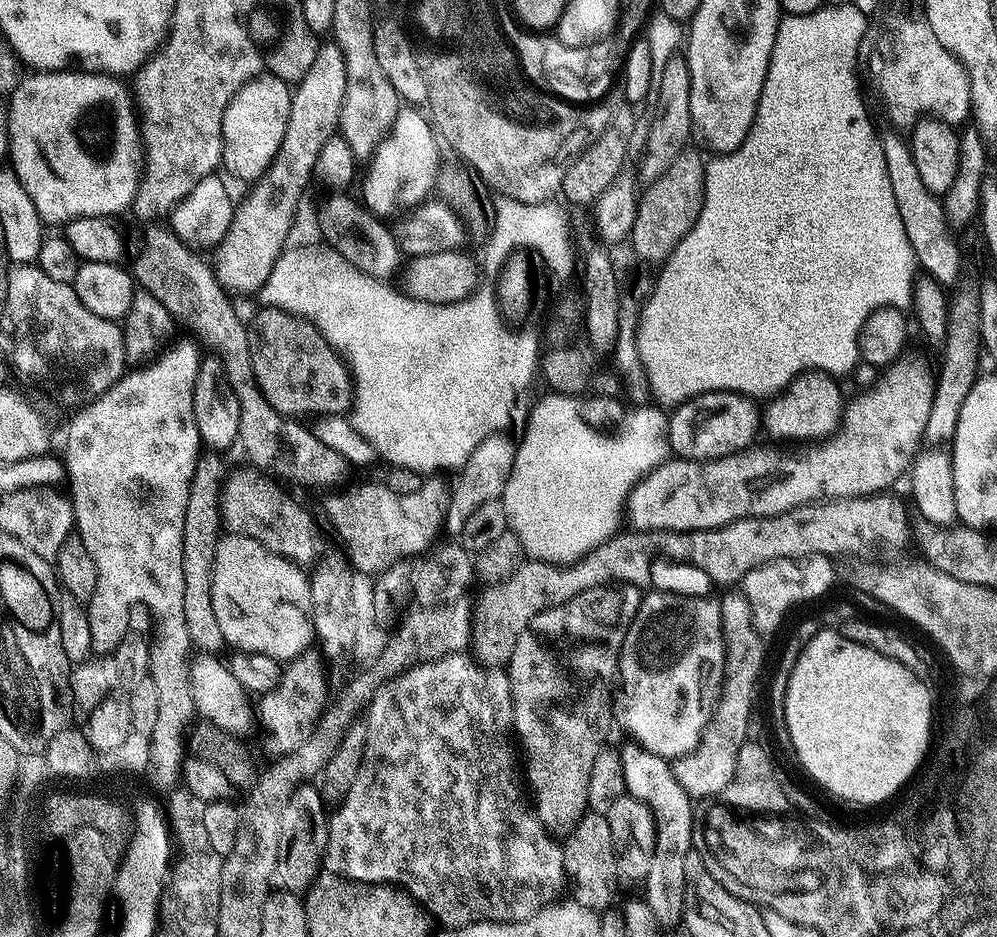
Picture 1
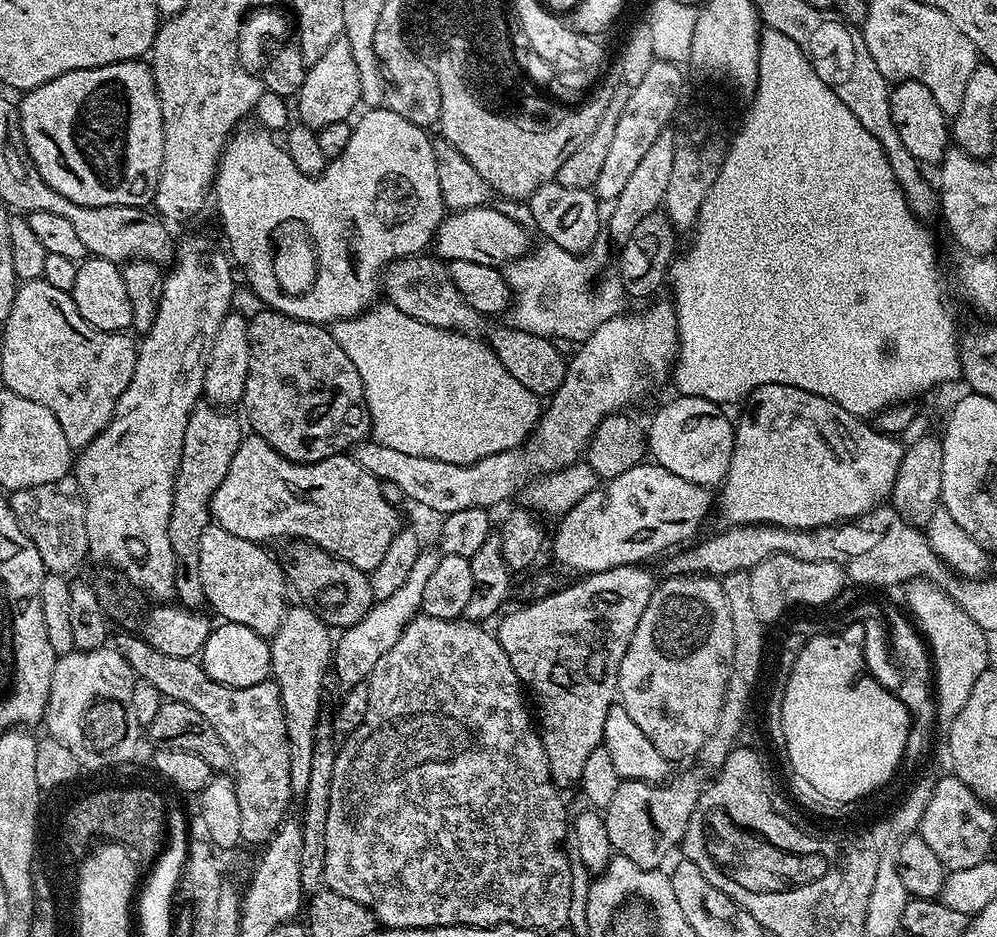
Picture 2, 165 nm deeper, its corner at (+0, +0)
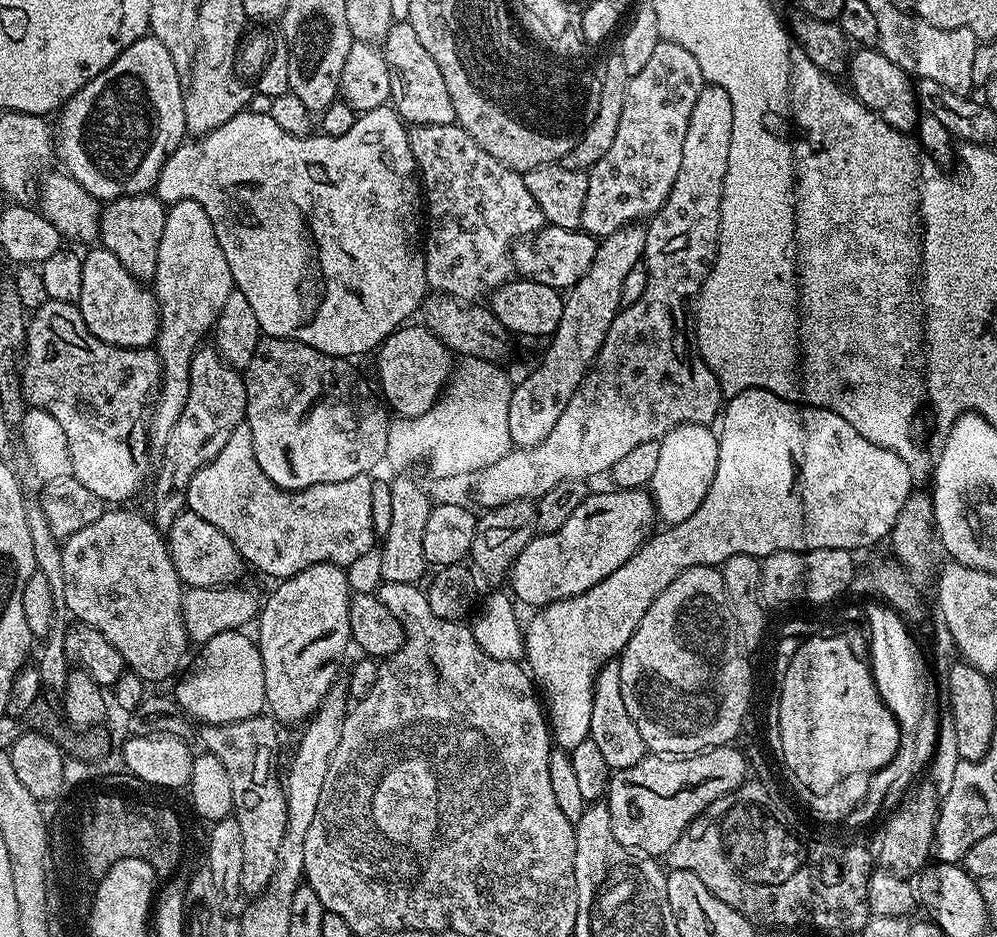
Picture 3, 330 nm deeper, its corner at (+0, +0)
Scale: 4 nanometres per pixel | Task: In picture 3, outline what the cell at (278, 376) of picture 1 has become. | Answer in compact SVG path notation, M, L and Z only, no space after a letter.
M269 336L261 339L258 350L254 358L250 358L246 371L243 373L244 385L246 386L246 402L248 410L246 413L246 422L250 426L250 438L254 446L254 458L270 478L270 482L279 488L285 488L287 492L300 492L303 488L318 486L319 484L329 484L330 482L346 482L346 478L358 478L375 473L375 468L379 464L385 463L386 438L388 437L388 426L390 423L390 412L382 403L381 397L360 377L360 372L355 368L351 359L343 356L331 356L322 354L322 350L314 350L314 346L306 346L297 340L283 340L277 336Z

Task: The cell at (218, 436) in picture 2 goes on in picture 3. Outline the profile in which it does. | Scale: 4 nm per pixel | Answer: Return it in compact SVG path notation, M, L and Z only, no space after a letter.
M215 347L197 348L190 362L190 390L186 406L182 406L182 414L178 422L174 422L170 438L166 438L164 454L158 460L160 469L156 472L154 520L161 529L168 529L176 515L185 511L190 478L194 478L194 474L198 474L198 470L209 464L222 446L230 442L230 434L234 434L234 430L245 423L247 410L243 375L226 363Z

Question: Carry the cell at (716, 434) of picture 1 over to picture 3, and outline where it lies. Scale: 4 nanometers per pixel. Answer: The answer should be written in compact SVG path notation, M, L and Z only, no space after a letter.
M679 424L661 436L658 466L650 483L650 495L656 504L656 515L665 525L681 524L702 506L706 494L710 490L710 482L714 482L714 470L718 470L718 446L720 441L717 433L706 424Z

